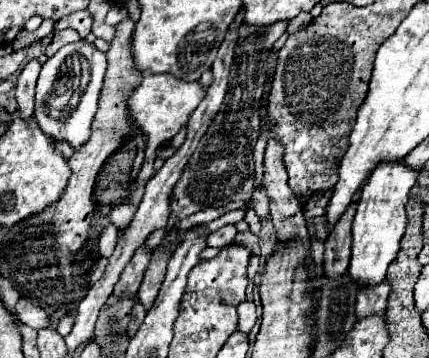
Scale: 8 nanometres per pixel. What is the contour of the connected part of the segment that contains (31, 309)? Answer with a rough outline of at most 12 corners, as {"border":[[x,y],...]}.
{"border":[[22,302],[16,304],[20,322],[30,328],[50,326],[40,306]]}

